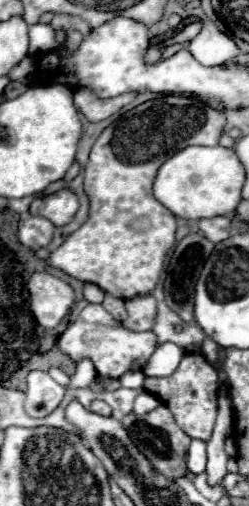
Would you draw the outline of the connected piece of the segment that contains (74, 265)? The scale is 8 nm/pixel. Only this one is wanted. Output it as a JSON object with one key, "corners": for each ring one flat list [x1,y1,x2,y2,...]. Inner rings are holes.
{"corners":[[163,95,121,115,99,135,99,139,91,149,89,163,85,167,85,193,91,203,89,219,75,233,71,233,57,251,51,253,47,263,79,281,95,283,105,293,111,293,121,299,151,293,157,285,163,259,167,251,175,245,175,227,177,227,175,215,167,207,163,207,151,193,157,169,167,161,169,155,175,155,187,145,217,145,223,127,225,127,223,109,215,109,197,97,185,97,185,95]]}

